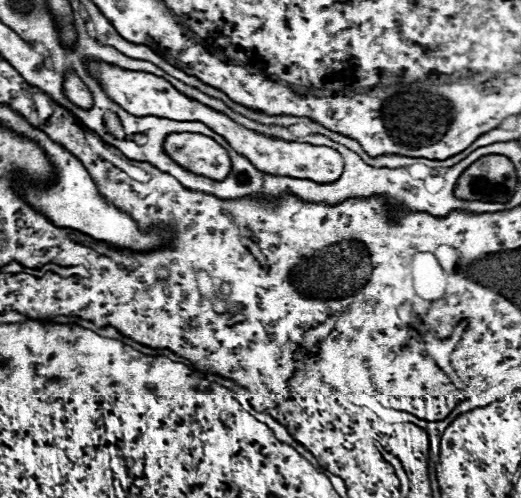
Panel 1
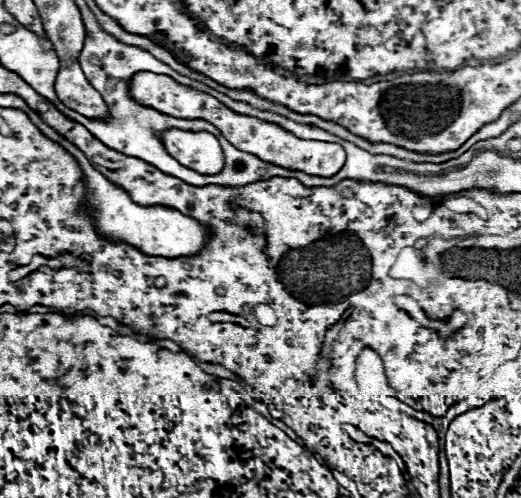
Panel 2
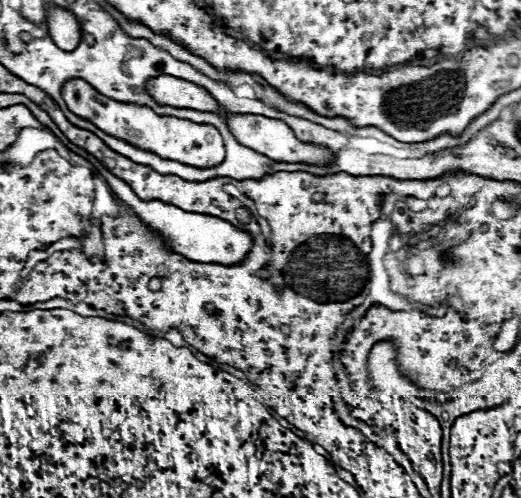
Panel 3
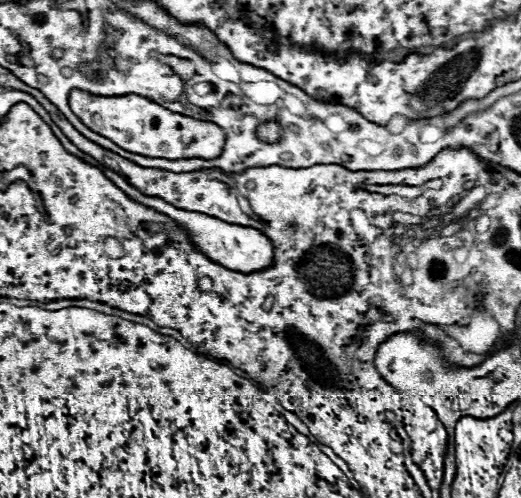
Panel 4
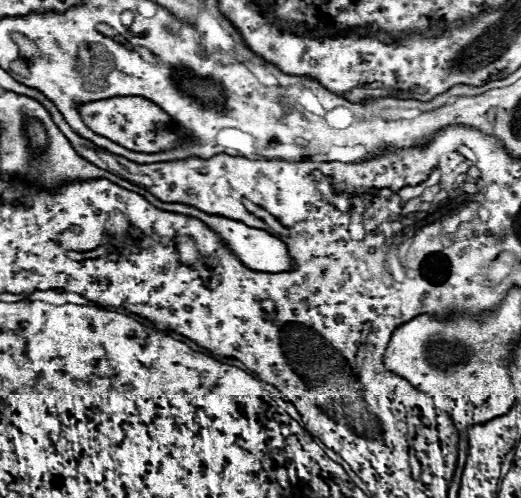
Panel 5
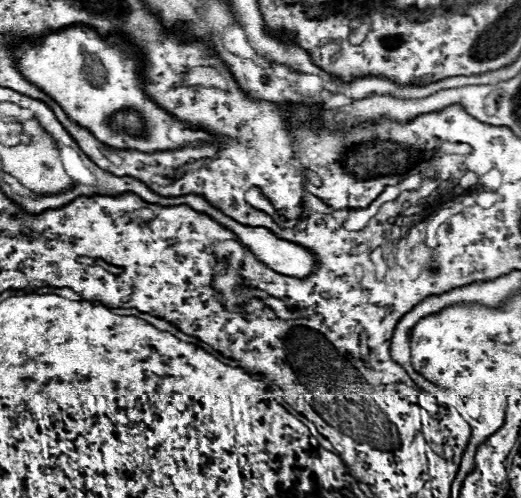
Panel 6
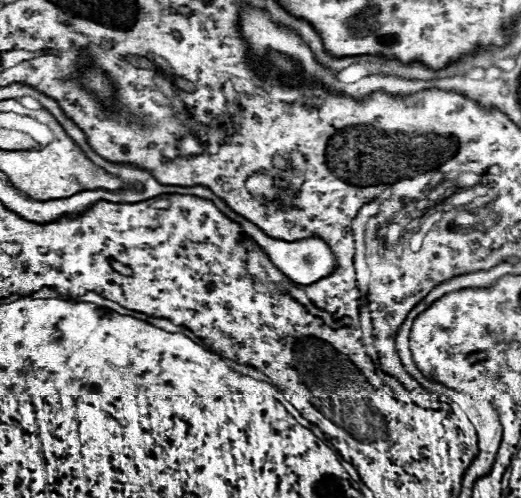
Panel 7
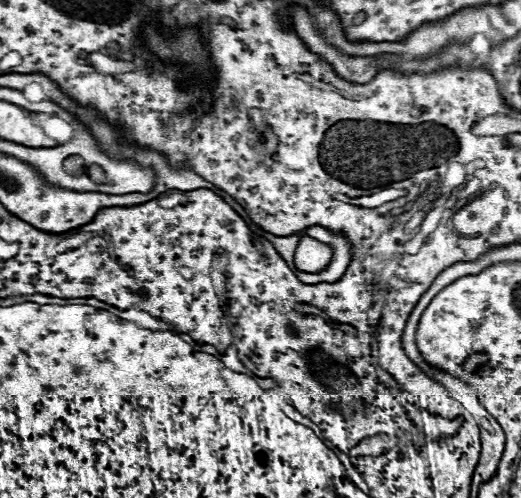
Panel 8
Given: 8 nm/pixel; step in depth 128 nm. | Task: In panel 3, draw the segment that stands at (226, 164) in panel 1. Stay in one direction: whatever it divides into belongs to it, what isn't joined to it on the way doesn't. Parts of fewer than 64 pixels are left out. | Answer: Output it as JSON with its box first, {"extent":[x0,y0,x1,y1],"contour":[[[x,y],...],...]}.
{"extent":[62,78,224,168],"contour":[[[72,78],[64,84],[62,96],[70,108],[80,118],[86,118],[96,128],[104,130],[106,134],[124,140],[136,148],[150,150],[166,160],[176,160],[196,168],[212,168],[224,160],[224,142],[220,132],[210,124],[196,124],[190,120],[180,120],[174,116],[160,116],[152,108],[132,102],[116,102],[100,92],[96,92],[88,82],[80,78]]]}

